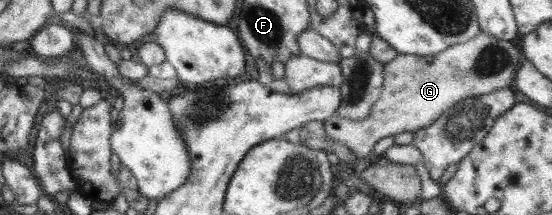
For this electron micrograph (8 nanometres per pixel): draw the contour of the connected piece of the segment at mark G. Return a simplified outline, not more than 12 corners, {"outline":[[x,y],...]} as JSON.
{"outline":[[482,31],[433,56],[398,54],[370,115],[325,133],[356,158],[432,125],[466,97],[513,88],[515,42]]}

